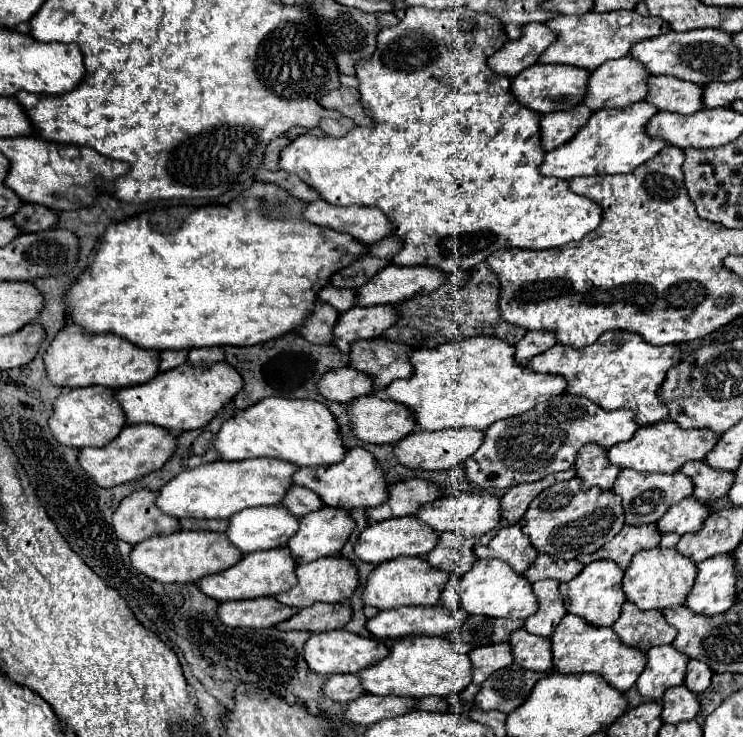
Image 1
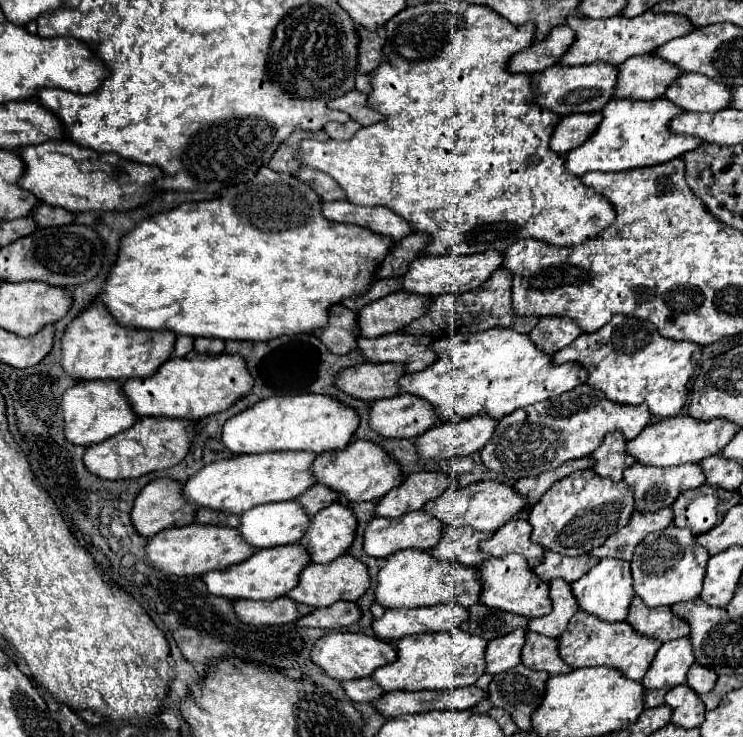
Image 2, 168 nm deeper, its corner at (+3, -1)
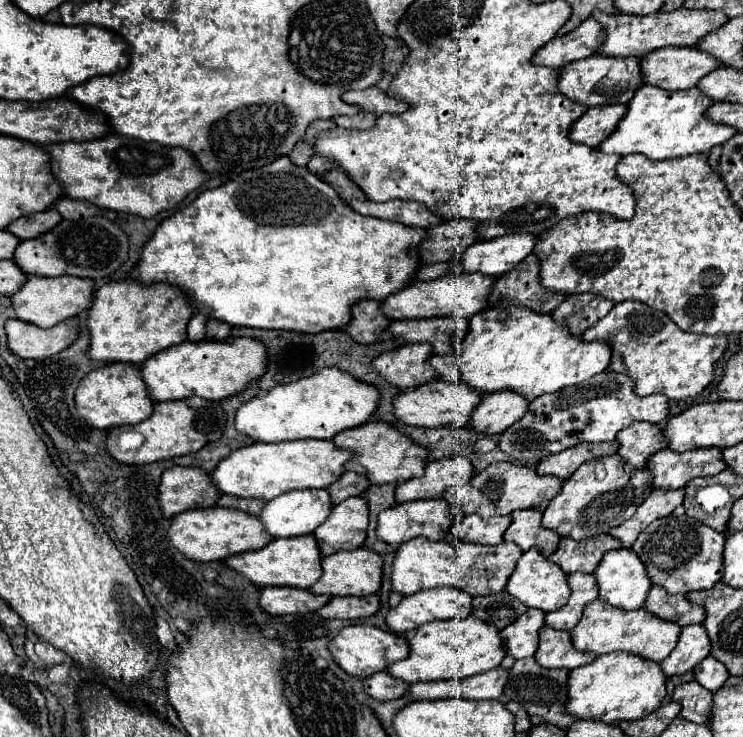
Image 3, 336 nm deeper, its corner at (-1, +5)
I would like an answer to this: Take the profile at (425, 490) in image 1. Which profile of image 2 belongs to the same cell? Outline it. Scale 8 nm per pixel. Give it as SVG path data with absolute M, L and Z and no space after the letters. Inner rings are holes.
M416 472L410 474L398 488L392 488L376 506L376 514L384 518L398 518L406 512L420 510L426 502L438 498L456 480L444 472Z

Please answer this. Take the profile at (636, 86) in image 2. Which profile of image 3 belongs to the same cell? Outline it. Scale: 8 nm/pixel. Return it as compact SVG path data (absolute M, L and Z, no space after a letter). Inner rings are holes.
M692 46L654 50L640 60L642 82L662 90L688 90L700 76L718 68L718 60Z

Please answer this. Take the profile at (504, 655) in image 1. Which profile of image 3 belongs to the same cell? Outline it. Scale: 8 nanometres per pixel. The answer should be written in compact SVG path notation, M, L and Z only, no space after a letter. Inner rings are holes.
M530 608L516 622L506 626L500 636L506 646L506 654L512 658L534 656L538 648L538 630L544 626L544 612Z

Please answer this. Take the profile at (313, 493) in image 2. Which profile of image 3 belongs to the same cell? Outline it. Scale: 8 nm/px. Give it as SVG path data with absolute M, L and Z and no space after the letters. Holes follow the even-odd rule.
M342 474L334 484L328 486L328 494L332 504L338 504L350 496L362 496L364 490L368 488L366 478L362 478L360 474Z

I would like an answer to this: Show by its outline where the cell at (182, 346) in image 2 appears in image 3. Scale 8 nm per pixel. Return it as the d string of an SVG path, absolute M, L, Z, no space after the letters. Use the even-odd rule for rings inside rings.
M194 314L188 322L188 340L190 342L200 342L204 340L204 324L206 318L202 318L202 314Z

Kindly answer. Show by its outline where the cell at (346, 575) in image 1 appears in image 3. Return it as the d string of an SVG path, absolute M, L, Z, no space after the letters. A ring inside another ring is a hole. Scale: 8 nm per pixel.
M356 548L350 552L336 552L322 560L322 576L308 590L312 594L328 594L328 596L368 596L380 590L382 578L382 558L366 548Z

